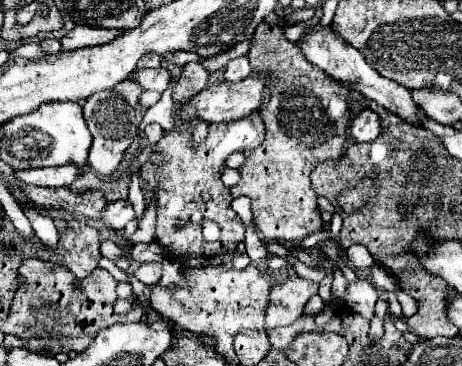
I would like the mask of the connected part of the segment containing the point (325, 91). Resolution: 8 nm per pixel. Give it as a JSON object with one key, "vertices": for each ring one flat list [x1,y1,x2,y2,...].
{"vertices":[[265,21,263,25,257,25,247,55,253,61,253,73,269,71,273,85,269,87,269,93,265,93,265,101,259,113,267,129,265,141,257,149,245,151,247,163,239,169,241,181,235,187,231,187,231,193,233,197,247,195,251,199,255,225,265,241,301,241,307,235,317,233,321,229,321,209,317,205,309,173,323,161,335,161,343,157,343,149,349,143,347,127,353,117,353,93,345,83,335,81,323,69,311,65,301,53,301,49,283,37,283,29,271,27]]}

